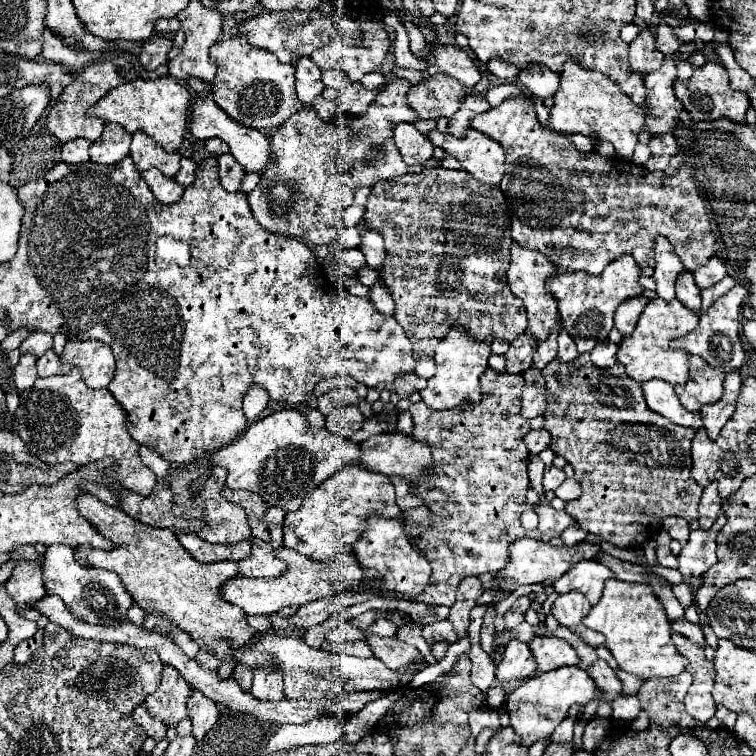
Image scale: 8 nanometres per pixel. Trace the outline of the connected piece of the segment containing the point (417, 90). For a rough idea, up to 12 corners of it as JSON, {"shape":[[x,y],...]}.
{"shape":[[446,73],[410,87],[418,119],[452,117],[468,91]]}

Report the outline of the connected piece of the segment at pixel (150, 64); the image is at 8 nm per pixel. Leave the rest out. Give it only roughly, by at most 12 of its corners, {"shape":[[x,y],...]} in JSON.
{"shape":[[156,35],[152,43],[142,45],[140,63],[154,71],[168,61],[172,41]]}

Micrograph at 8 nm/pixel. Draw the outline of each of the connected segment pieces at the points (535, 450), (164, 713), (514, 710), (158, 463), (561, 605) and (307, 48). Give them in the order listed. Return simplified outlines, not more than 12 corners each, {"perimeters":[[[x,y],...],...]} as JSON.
{"perimeters":[[[546,429],[530,431],[524,443],[530,455],[538,455],[550,445]],[[166,665],[160,687],[146,697],[148,713],[176,727],[188,715],[192,689]],[[580,667],[524,679],[506,699],[522,745],[596,699]],[[148,445],[140,457],[158,477],[166,477],[168,461]],[[580,591],[556,597],[552,615],[588,645],[604,637],[582,625],[592,605]],[[318,9],[268,11],[238,25],[252,47],[296,65],[336,29]]]}

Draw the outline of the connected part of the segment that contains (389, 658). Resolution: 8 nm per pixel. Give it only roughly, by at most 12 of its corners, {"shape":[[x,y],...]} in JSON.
{"shape":[[372,634],[358,639],[396,671],[416,665],[420,651],[396,637]]}

